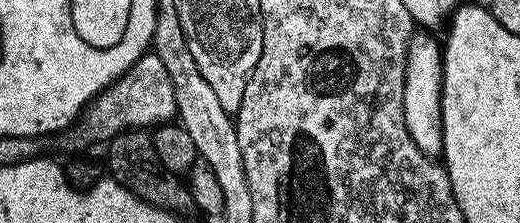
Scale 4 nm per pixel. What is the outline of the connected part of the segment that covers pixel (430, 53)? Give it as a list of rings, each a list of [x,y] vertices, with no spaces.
[[[414,33],[409,39],[406,60],[406,80],[403,88],[403,112],[406,116],[407,132],[411,140],[431,159],[443,150],[443,119],[441,116],[441,64],[443,46],[429,34]]]

